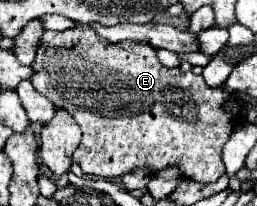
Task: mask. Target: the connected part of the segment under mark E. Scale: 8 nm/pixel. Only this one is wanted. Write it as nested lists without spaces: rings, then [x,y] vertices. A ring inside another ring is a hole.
[[[76,25],[68,31],[44,31],[40,51],[36,53],[36,61],[32,65],[34,89],[40,89],[56,107],[64,107],[82,129],[82,143],[78,151],[74,151],[74,161],[82,167],[82,171],[86,175],[98,175],[112,181],[138,167],[146,167],[150,175],[156,175],[166,167],[176,167],[186,179],[204,185],[218,181],[218,177],[226,173],[222,147],[240,125],[240,117],[224,109],[230,93],[226,93],[224,87],[208,87],[204,77],[194,75],[192,71],[182,73],[180,67],[164,67],[156,55],[156,49],[144,41],[110,43],[82,31],[94,29],[88,25]],[[82,65],[104,69],[104,77],[96,77],[94,81],[86,81],[82,85],[72,85],[70,79],[74,79],[74,71]]]

